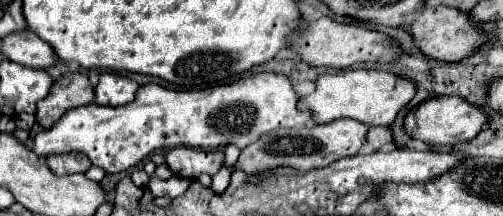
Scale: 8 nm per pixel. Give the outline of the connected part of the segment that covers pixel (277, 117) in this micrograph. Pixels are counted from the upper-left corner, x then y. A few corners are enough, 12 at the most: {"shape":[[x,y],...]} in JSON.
{"shape":[[282,74],[206,90],[146,84],[122,108],[68,110],[38,156],[108,174],[154,150],[244,148],[312,124]]}

